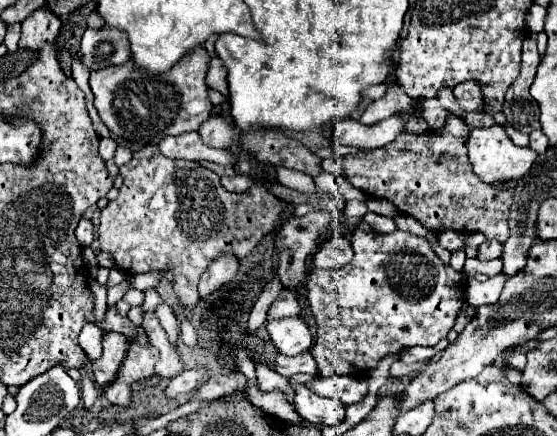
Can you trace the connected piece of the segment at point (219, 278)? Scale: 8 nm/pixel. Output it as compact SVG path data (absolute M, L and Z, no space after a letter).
M224 254L222 258L216 258L214 262L210 262L210 266L204 270L198 290L202 296L208 296L210 292L218 290L222 284L232 282L234 276L238 272L238 260L234 258L234 254Z

